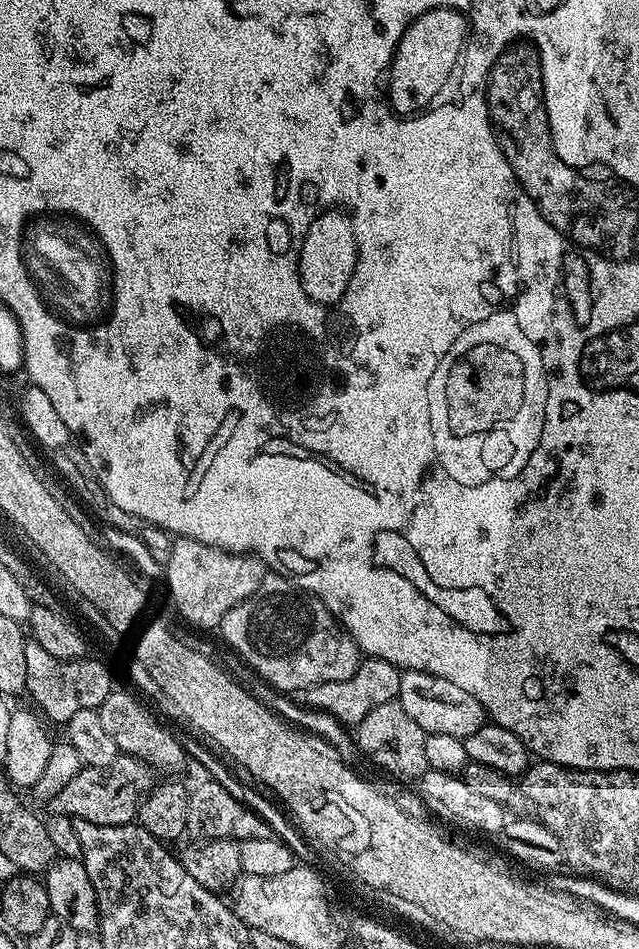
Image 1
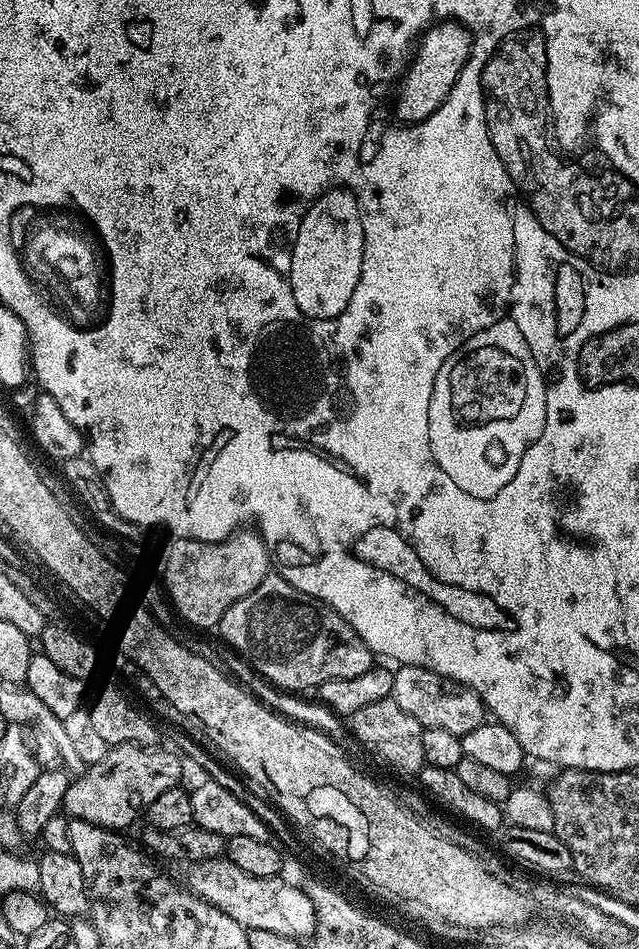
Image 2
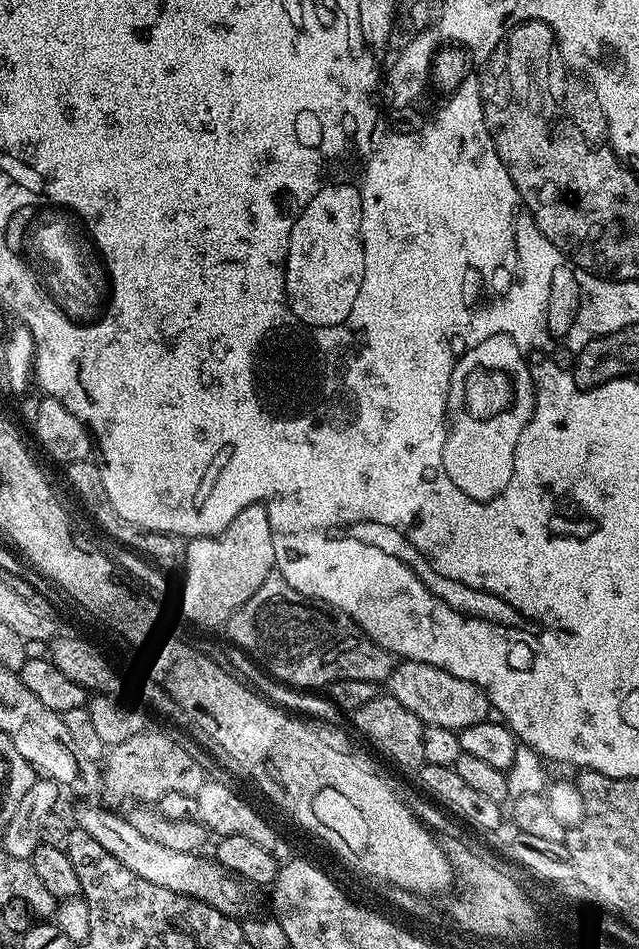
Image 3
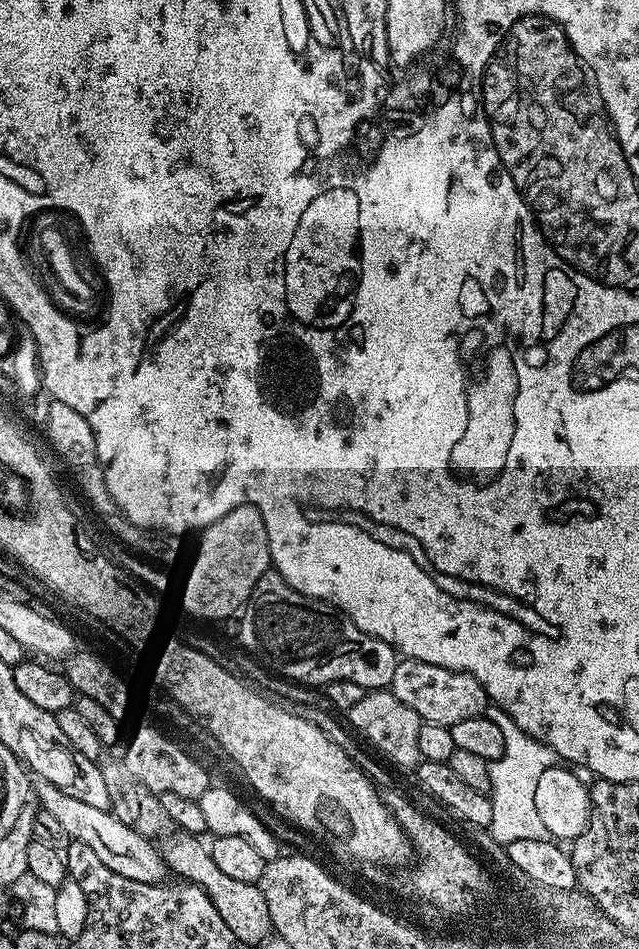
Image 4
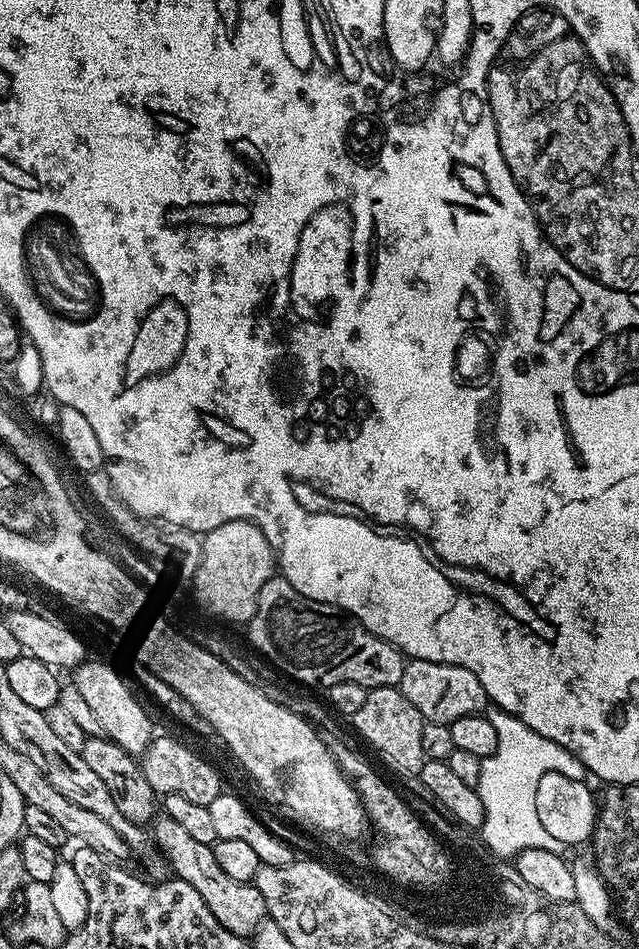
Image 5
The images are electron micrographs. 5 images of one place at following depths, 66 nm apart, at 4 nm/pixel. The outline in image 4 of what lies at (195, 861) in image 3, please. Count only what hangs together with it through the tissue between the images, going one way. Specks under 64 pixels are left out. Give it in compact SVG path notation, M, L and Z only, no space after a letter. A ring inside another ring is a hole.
M41 779L35 781L34 796L39 807L46 814L51 814L60 823L62 830L66 830L69 841L86 842L86 846L90 846L90 850L94 850L94 854L98 854L98 858L102 858L102 862L106 862L114 874L122 874L122 878L143 884L161 883L167 877L164 875L169 875L170 869L164 863L159 847L142 834L134 834L130 826L118 822L116 815L108 808L90 806L78 798L70 798L70 794L66 794L63 788Z

